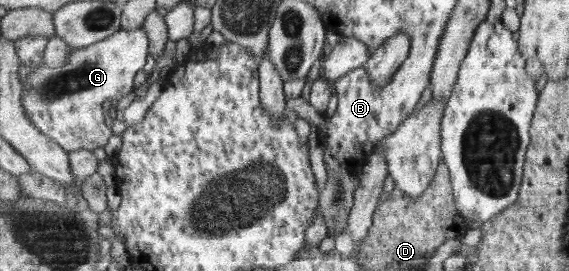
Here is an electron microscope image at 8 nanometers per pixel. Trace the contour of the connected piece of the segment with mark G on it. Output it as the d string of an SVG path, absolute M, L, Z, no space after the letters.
M145 27L121 29L89 47L73 48L69 63L63 67L36 65L35 71L25 79L26 113L42 133L69 153L105 147L113 131L105 121L104 106L118 102L135 90L135 75L145 67L149 54L150 39Z

